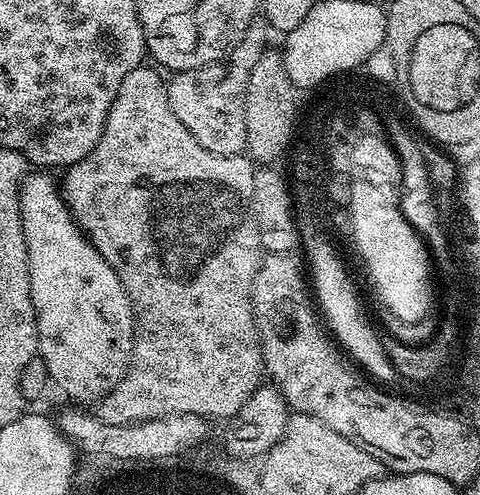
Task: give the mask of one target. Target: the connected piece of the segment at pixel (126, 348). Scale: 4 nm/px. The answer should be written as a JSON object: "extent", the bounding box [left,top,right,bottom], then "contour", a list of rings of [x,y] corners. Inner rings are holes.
{"extent":[19,172,133,404],"contour":[[[29,172],[21,180],[19,208],[23,220],[23,236],[27,240],[31,300],[37,317],[37,348],[43,364],[47,364],[49,381],[58,386],[77,404],[96,404],[123,380],[133,355],[133,306],[111,264],[89,241],[78,219],[69,211],[62,191],[53,183],[49,172]]]}

